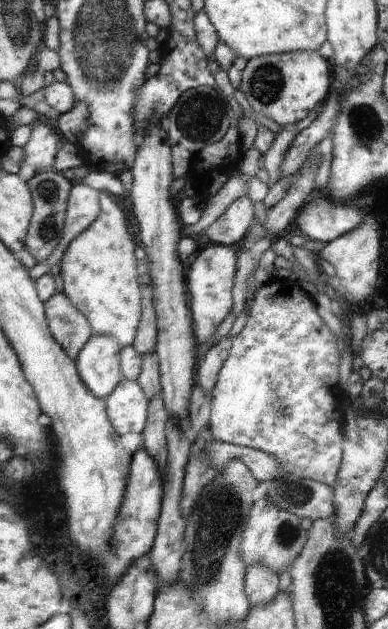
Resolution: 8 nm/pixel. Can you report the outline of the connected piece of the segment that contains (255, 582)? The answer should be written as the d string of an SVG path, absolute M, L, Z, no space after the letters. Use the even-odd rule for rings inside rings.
M259 563L249 565L246 567L244 591L251 608L263 607L279 592L278 574Z

